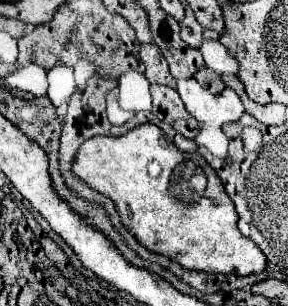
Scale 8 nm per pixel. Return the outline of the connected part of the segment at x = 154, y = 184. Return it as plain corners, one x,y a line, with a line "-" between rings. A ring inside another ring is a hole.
155,124
135,126
133,130
117,138
111,136
89,138
77,152
73,172
81,180
85,180
91,188
99,190
101,194
109,196
115,202
123,224
151,252
167,254
169,258
177,260
183,268
189,270
205,270
237,276
249,276
267,270
265,254
259,250
259,246
255,246
251,238
239,232
235,204
229,198
215,170
207,164
207,160
199,152
179,152
179,148
173,146
173,142
-
195,176
207,178
207,182
199,190
195,186

